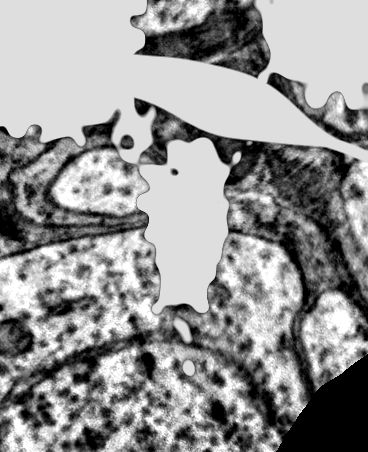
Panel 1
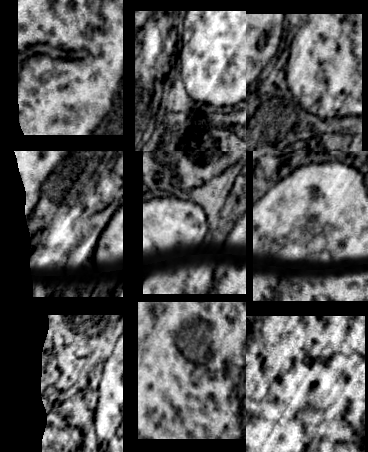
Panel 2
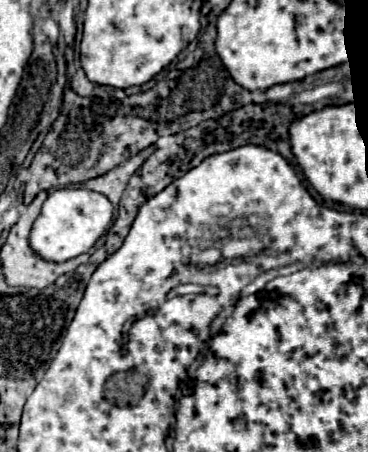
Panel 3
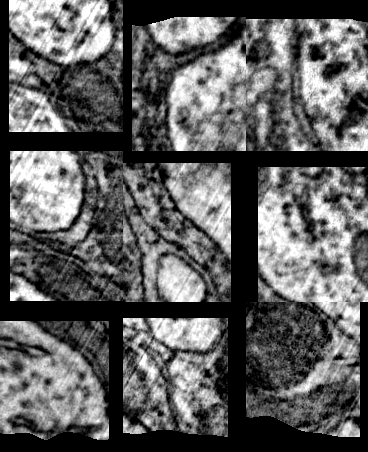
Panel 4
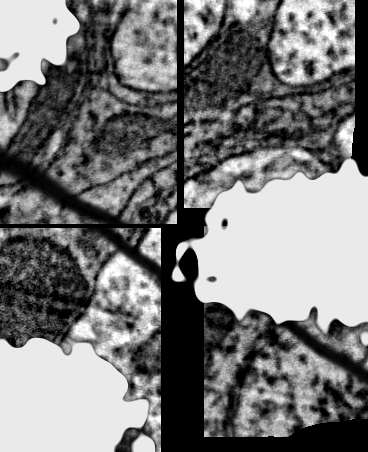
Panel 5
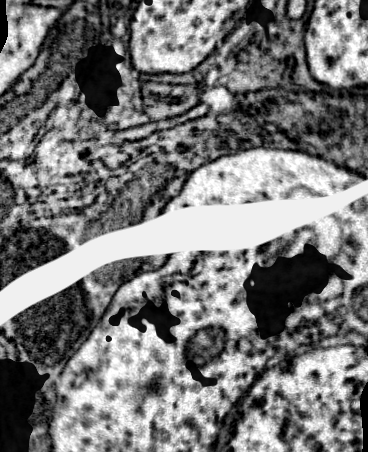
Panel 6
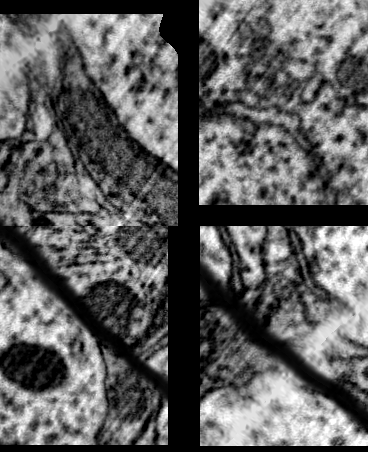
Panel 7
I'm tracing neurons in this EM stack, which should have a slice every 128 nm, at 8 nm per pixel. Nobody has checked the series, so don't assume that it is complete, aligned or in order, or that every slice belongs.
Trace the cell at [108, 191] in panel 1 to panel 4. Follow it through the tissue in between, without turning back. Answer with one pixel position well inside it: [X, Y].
[184, 288]

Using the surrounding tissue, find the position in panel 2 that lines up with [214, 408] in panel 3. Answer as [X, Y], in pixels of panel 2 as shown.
[275, 392]

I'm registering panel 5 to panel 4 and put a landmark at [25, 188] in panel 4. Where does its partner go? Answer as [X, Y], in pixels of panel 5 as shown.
[158, 28]

